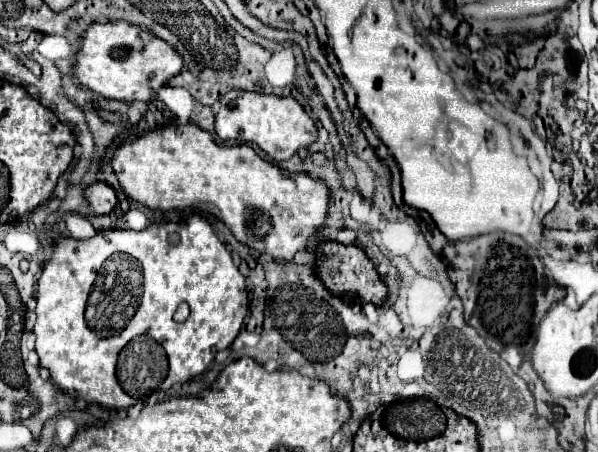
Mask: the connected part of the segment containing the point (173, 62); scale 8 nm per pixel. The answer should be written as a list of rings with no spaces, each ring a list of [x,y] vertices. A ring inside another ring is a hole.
[[[116,20],[94,22],[86,28],[80,40],[80,50],[76,54],[72,74],[82,86],[104,98],[124,102],[150,102],[172,76],[180,74],[180,70],[182,58],[170,44],[152,36],[148,30],[142,30],[124,20]]]

